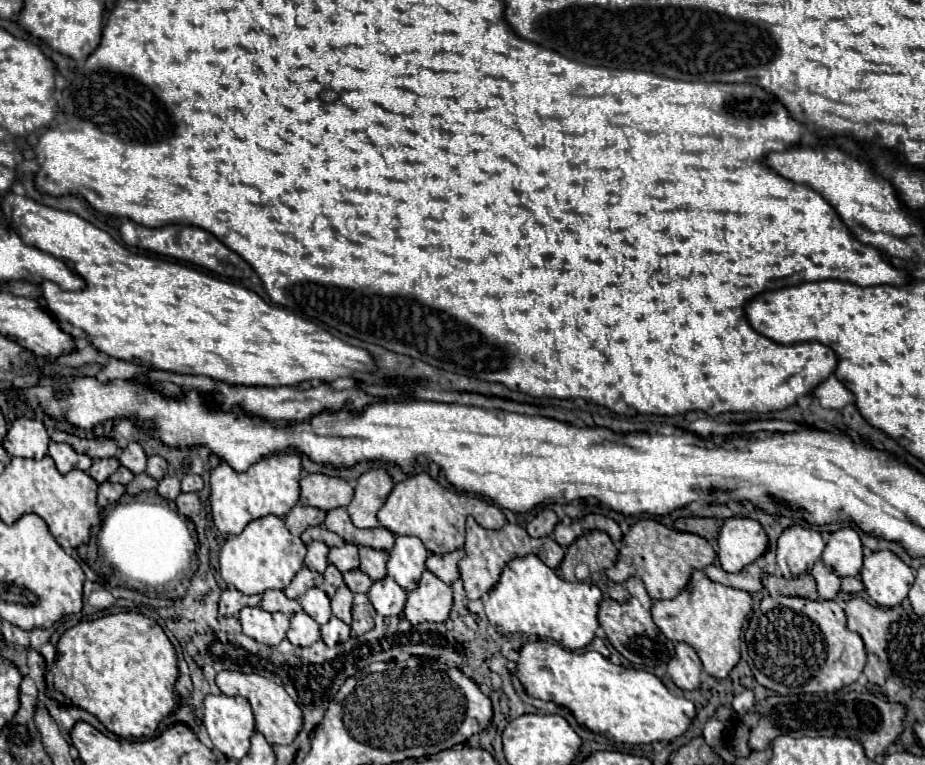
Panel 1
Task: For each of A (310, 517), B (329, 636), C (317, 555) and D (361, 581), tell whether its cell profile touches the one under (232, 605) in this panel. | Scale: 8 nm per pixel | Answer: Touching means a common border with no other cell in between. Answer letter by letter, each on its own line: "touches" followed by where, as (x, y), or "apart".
A: apart
B: apart
C: apart
D: apart

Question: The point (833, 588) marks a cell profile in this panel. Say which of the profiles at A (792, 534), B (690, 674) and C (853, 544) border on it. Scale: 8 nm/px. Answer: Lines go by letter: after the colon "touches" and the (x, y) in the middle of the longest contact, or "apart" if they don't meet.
A: touches (813, 564)
B: apart
C: touches (831, 569)

